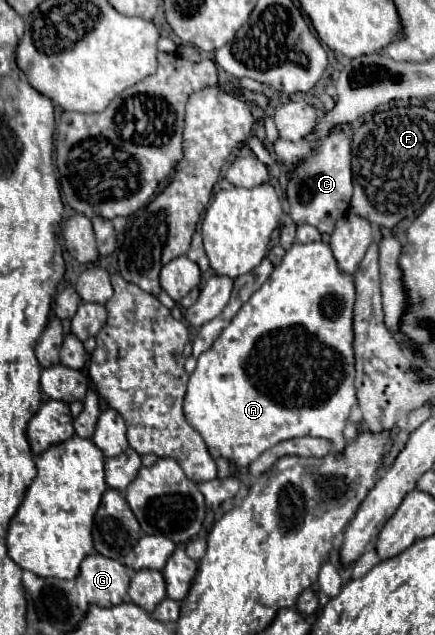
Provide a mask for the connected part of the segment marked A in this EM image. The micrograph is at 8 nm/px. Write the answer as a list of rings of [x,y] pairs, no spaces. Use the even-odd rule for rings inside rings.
[[[311,242],[311,244],[293,244],[279,266],[275,266],[275,270],[271,272],[271,276],[267,278],[267,282],[241,306],[241,310],[237,312],[237,316],[231,320],[231,324],[221,332],[221,336],[215,340],[215,344],[203,352],[197,358],[197,368],[189,378],[187,384],[187,394],[185,394],[185,416],[187,422],[203,436],[207,450],[213,458],[227,458],[231,460],[235,466],[249,466],[253,460],[259,458],[261,452],[273,448],[277,442],[289,440],[289,438],[299,438],[299,436],[319,436],[319,438],[327,438],[333,444],[333,452],[341,454],[345,450],[345,440],[343,440],[343,432],[351,414],[353,404],[357,404],[355,398],[355,360],[353,360],[353,302],[355,302],[355,284],[353,284],[353,276],[345,274],[337,268],[335,258],[331,254],[329,244],[323,242]]]

